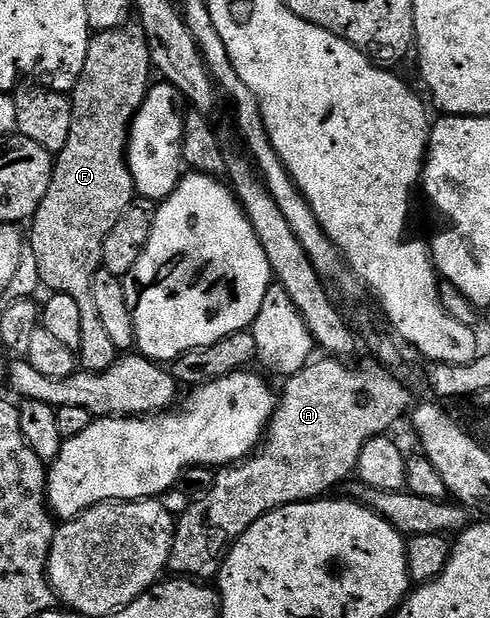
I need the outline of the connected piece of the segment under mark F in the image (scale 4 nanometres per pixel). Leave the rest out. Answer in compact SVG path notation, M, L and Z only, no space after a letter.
M133 22L123 28L96 33L87 46L87 62L83 62L83 70L77 79L77 85L71 93L73 117L71 118L71 134L67 137L67 146L56 153L53 161L53 177L51 186L47 186L47 194L43 202L39 202L39 210L33 215L31 227L27 232L27 244L35 254L38 262L38 274L41 284L49 287L50 293L67 294L67 298L75 298L79 305L79 315L83 331L79 349L79 364L86 372L104 372L119 359L119 350L115 342L111 342L107 330L103 330L103 322L99 319L99 306L95 298L91 298L91 282L97 272L102 271L101 255L103 242L107 234L111 234L111 226L123 218L123 210L127 210L135 199L135 189L127 153L129 151L129 125L133 123L139 106L143 106L145 96L151 87L151 65L149 63L149 43L140 23Z

